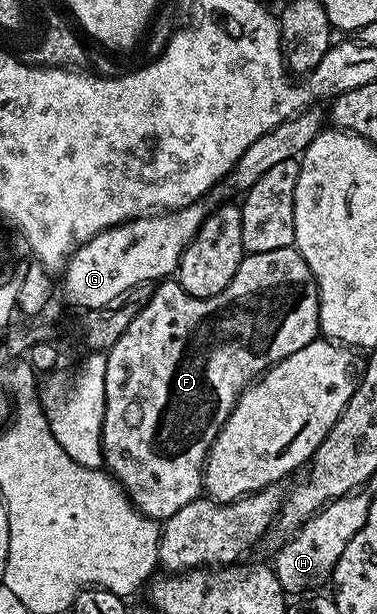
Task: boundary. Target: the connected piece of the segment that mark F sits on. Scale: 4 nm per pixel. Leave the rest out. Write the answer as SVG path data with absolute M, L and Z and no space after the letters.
M297 247L272 249L272 253L243 254L240 269L236 269L236 277L228 281L228 289L216 293L216 297L201 299L192 297L176 281L162 281L153 288L150 300L134 315L134 320L122 331L122 336L111 345L110 351L105 352L106 372L104 373L104 393L106 394L106 408L104 409L104 425L102 426L102 457L105 470L109 471L118 484L121 485L131 503L150 519L165 521L176 513L176 509L184 509L192 500L199 498L204 491L204 468L206 458L236 401L245 393L247 387L263 375L269 367L276 366L284 357L292 357L304 345L319 338L318 314L318 286L312 277L312 269L304 261Z

